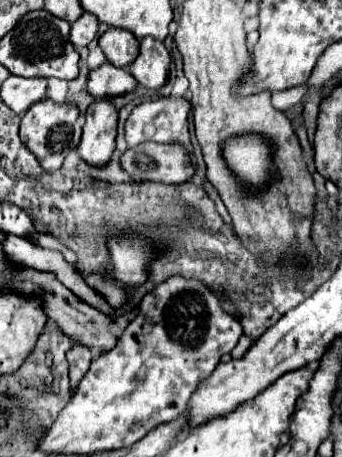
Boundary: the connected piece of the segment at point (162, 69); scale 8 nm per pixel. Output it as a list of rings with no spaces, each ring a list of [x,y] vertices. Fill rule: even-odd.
[[[144,38],[140,42],[140,54],[130,64],[130,74],[138,80],[140,86],[158,90],[164,86],[170,68],[170,54],[166,46],[154,38]]]

